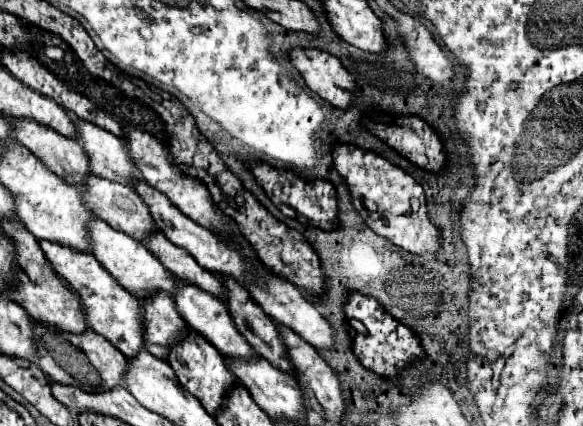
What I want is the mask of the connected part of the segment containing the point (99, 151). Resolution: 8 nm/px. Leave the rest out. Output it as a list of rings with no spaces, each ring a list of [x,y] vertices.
[[[74,114],[68,116],[76,124],[76,140],[90,160],[90,172],[98,178],[132,186],[132,176],[136,176],[138,172],[132,160],[128,160],[128,150],[124,148],[124,142],[92,122],[80,120]]]

